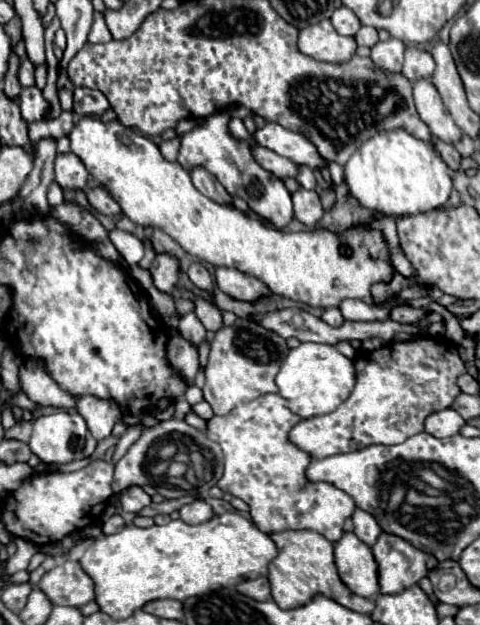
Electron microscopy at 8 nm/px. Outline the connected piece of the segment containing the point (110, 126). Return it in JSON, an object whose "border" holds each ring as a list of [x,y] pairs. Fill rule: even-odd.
{"border":[[[83,116],[73,126],[69,140],[71,152],[83,160],[89,174],[111,192],[123,214],[135,224],[161,228],[189,254],[213,266],[237,268],[251,274],[279,296],[319,308],[339,306],[345,298],[359,298],[373,304],[369,288],[393,276],[389,246],[379,230],[355,226],[341,234],[331,234],[329,230],[283,232],[269,228],[259,220],[247,218],[233,206],[221,206],[203,196],[193,186],[189,172],[177,162],[167,162],[147,136],[127,128],[125,140],[125,126],[119,120],[101,122],[99,118]],[[341,240],[353,248],[351,256],[341,256]]]}

